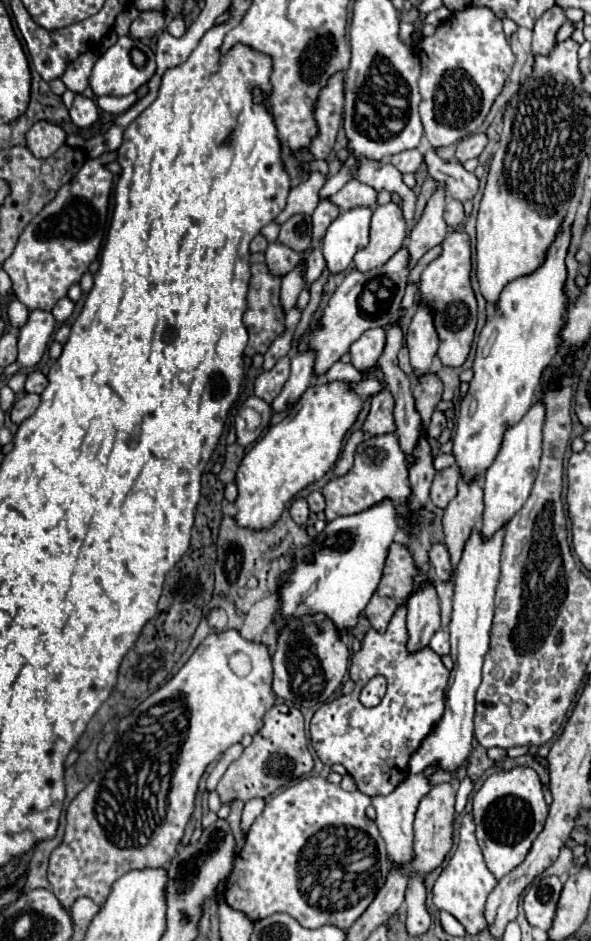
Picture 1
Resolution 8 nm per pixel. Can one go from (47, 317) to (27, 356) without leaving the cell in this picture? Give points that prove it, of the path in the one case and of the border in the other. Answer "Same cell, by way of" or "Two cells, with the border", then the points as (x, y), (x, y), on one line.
Same cell, by way of (46, 329)

